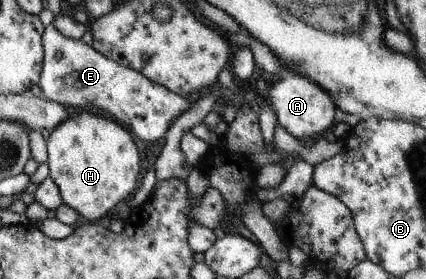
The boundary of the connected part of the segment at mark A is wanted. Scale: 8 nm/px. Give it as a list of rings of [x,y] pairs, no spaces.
[[[292,72],[288,77],[282,77],[268,88],[264,96],[276,113],[277,123],[296,139],[314,138],[314,135],[322,135],[324,131],[330,131],[330,127],[334,127],[336,101],[332,101],[332,95],[316,85],[316,81],[310,81],[300,73]]]

